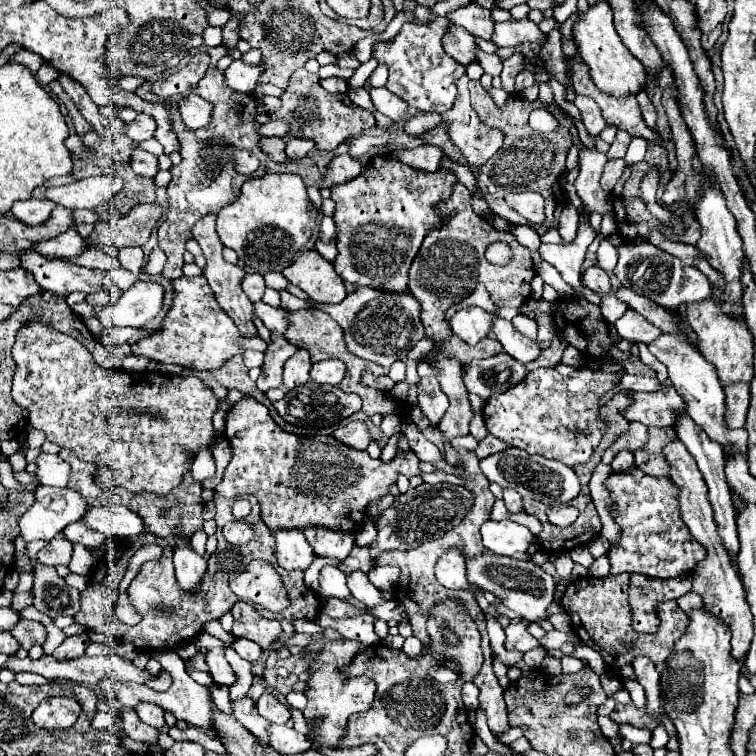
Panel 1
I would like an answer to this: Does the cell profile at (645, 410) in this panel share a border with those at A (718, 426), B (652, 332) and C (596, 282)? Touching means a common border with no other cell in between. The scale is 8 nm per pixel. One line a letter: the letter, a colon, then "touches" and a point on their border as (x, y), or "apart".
A: touches (681, 397)
B: apart
C: apart

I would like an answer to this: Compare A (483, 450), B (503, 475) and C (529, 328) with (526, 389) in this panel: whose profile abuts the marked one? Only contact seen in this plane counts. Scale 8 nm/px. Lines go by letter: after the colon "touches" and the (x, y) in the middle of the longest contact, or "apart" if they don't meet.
A: touches (500, 438)
B: touches (542, 456)
C: apart

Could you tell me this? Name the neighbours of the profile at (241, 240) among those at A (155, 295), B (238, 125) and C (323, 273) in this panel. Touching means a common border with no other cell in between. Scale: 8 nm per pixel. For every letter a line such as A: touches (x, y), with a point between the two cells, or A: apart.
A: apart
B: touches (259, 176)
C: touches (290, 263)

